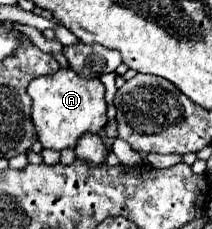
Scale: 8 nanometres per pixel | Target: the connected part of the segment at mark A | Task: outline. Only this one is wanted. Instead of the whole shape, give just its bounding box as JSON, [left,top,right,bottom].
[28,69,108,149]

